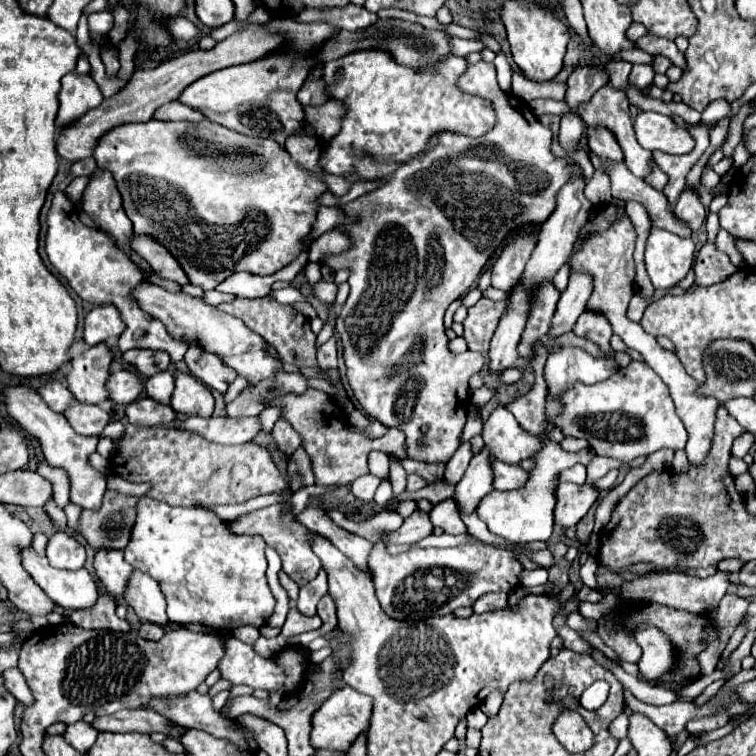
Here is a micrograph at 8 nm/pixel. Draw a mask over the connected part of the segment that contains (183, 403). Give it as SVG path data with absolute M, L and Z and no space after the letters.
M178 371L174 379L176 387L172 393L172 409L178 413L210 417L214 411L212 391L202 381L194 379L192 373Z

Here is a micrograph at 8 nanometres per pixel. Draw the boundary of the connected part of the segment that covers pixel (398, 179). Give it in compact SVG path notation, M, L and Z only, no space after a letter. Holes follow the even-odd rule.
M492 63L470 65L457 85L466 93L490 101L496 113L494 129L480 139L454 133L438 135L418 159L388 175L386 185L344 205L348 215L360 217L358 223L342 227L350 233L354 245L350 251L324 261L332 269L350 269L350 295L336 319L336 331L342 341L346 377L354 397L368 417L404 431L408 459L426 463L448 463L458 449L470 403L468 379L486 365L482 353L454 355L448 351L444 311L470 289L486 263L520 229L538 233L542 221L554 211L558 189L568 179L584 177L580 165L572 165L552 153L552 131L534 117L528 105L524 105L522 115L520 103L506 97L508 93L498 87ZM424 425L428 433L422 433Z

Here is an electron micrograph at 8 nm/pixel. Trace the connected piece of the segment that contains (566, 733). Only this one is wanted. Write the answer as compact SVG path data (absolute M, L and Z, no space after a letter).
M564 709L554 721L552 731L570 753L584 753L594 745L594 733L578 711Z

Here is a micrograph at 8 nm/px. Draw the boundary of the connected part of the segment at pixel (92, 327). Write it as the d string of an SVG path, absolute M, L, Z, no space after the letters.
M114 305L94 307L84 319L84 341L88 345L98 345L102 341L114 339L124 331L124 323Z

